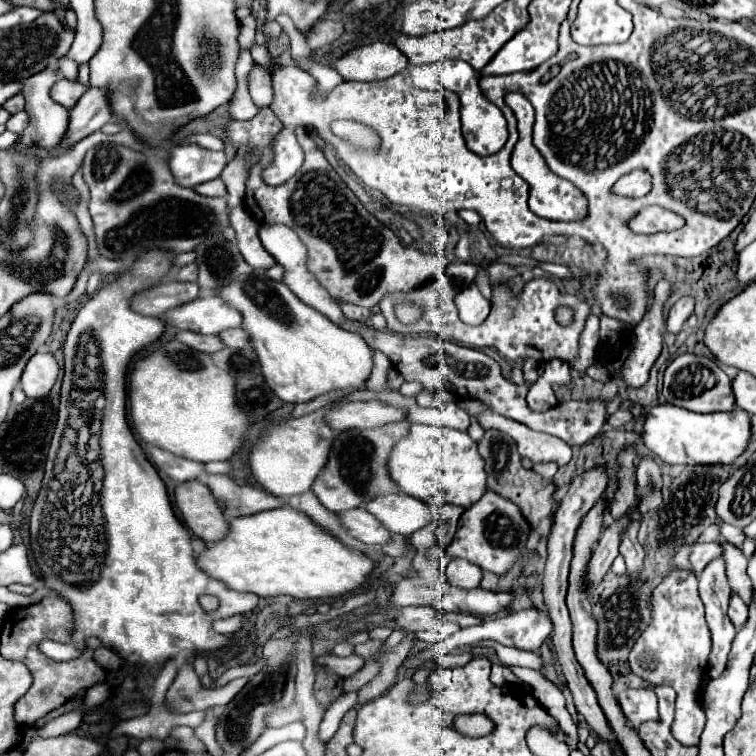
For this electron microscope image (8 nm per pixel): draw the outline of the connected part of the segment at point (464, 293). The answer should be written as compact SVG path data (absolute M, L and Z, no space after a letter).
M465 284L453 298L459 314L461 314L461 320L465 324L483 324L485 318L489 316L489 310L491 310L491 302L487 302L483 298L483 294L479 292L479 288L475 284Z

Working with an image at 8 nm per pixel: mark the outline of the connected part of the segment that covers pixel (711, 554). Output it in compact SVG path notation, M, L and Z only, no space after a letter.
M707 542L707 544L695 544L691 552L691 564L697 572L703 572L703 568L713 560L723 556L723 542Z

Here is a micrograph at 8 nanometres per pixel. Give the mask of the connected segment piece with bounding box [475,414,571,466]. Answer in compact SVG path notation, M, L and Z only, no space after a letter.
M479 414L475 418L483 430L499 430L511 436L517 442L517 450L521 456L527 456L533 464L555 462L557 466L567 466L571 460L571 446L563 444L563 440L555 436L547 436L543 432L535 432L525 424L517 424L515 420L507 420L505 416L495 414Z

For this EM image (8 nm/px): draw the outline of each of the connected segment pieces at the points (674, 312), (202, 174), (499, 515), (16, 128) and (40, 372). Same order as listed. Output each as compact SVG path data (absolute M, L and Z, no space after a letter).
M681 298L679 302L675 302L667 316L667 332L679 334L681 326L687 322L691 314L693 314L693 298Z
M175 146L169 150L169 168L179 186L193 188L221 174L227 164L225 152L203 150L199 146Z
M487 490L481 496L481 500L471 504L471 508L467 508L461 514L457 536L447 546L447 554L465 558L471 564L481 566L483 570L503 574L523 554L527 536L529 536L529 528L527 522L523 522L523 516L519 516L519 508L515 508L515 504L509 504L509 500L495 496L495 492Z
M25 112L13 114L13 116L7 120L7 130L15 132L15 134L21 134L25 128L27 128L27 114L25 114Z
M41 352L33 354L21 376L23 392L29 398L47 396L47 392L53 388L53 384L57 380L57 372L59 372L59 364L57 364L55 356L41 354Z

